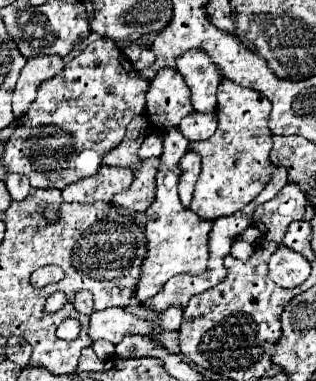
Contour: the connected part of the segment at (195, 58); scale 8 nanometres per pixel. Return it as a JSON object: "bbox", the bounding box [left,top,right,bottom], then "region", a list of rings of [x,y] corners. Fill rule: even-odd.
{"bbox":[176,50,222,112],"region":[[[186,50],[176,58],[176,70],[182,74],[190,88],[190,102],[198,112],[216,110],[216,88],[222,80],[222,72],[210,60],[204,50]]]}

